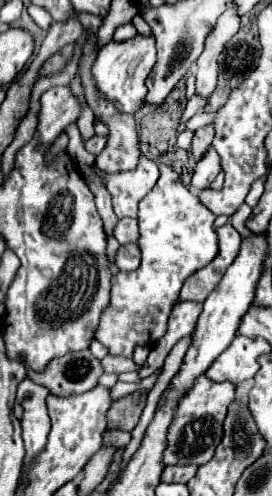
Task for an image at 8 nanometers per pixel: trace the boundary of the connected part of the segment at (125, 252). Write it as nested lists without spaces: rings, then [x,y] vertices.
[[[137,244],[119,248],[119,252],[117,252],[117,268],[121,272],[133,272],[133,270],[139,268],[139,264],[141,264],[141,250],[139,250]]]

